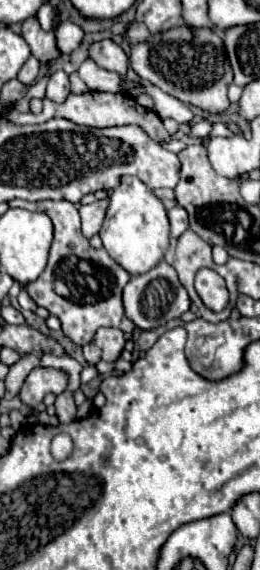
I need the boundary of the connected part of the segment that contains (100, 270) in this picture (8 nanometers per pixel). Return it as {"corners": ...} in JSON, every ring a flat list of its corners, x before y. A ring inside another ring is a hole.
{"corners":[[43,200,37,202,37,210,51,218,55,226,55,238,47,268,37,280,27,284,31,300,55,314,61,320,63,334,77,346,89,344,95,338,95,332,103,326,113,326,125,334,131,334,135,324,125,316,121,304,121,290,129,280,129,272,115,264,105,250,95,250,89,246,89,240,81,234,81,222,75,204,67,200]]}

